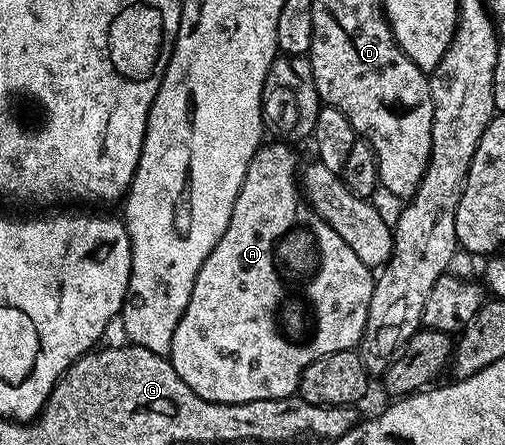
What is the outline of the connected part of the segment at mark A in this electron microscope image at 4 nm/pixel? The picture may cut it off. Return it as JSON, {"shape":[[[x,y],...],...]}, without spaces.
{"shape":[[[287,143],[275,144],[279,145],[264,144],[249,163],[245,179],[241,183],[241,191],[233,203],[229,227],[225,227],[225,235],[221,235],[217,247],[213,247],[205,263],[201,263],[201,271],[197,271],[197,279],[193,283],[193,295],[189,295],[189,307],[185,307],[177,323],[177,331],[173,331],[173,343],[169,354],[173,371],[177,371],[177,375],[185,379],[185,383],[189,383],[189,387],[193,387],[193,391],[197,391],[201,399],[213,403],[249,403],[257,399],[281,399],[292,396],[298,390],[301,375],[305,367],[309,367],[309,363],[321,359],[321,355],[355,349],[358,346],[363,340],[369,315],[369,299],[373,299],[375,277],[372,266],[361,263],[361,259],[353,255],[349,243],[345,243],[345,239],[341,239],[341,235],[337,235],[337,231],[333,231],[333,227],[329,227],[329,223],[318,217],[315,210],[307,204],[301,192],[300,178],[297,176],[301,169],[301,161],[295,158],[295,153],[291,150],[294,148]]]}

